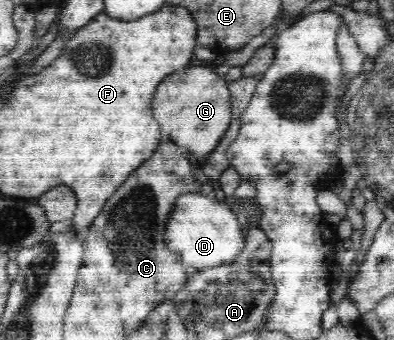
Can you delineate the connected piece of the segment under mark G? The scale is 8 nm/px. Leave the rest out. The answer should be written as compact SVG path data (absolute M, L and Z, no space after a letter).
M206 64L185 69L185 73L173 73L167 77L153 97L153 113L161 127L163 141L171 140L198 158L216 150L223 135L229 129L232 118L230 91L222 72L211 70Z

